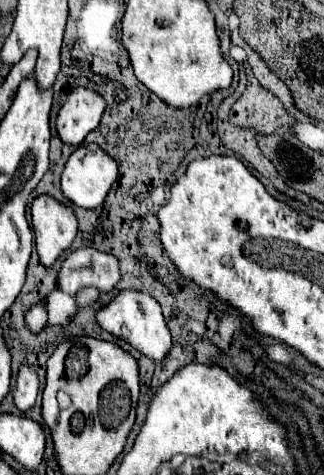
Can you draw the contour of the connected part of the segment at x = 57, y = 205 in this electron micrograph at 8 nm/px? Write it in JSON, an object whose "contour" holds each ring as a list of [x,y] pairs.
{"contour":[[[40,195],[32,203],[32,225],[40,263],[52,267],[54,261],[72,247],[78,235],[78,219],[70,207],[52,195]]]}

